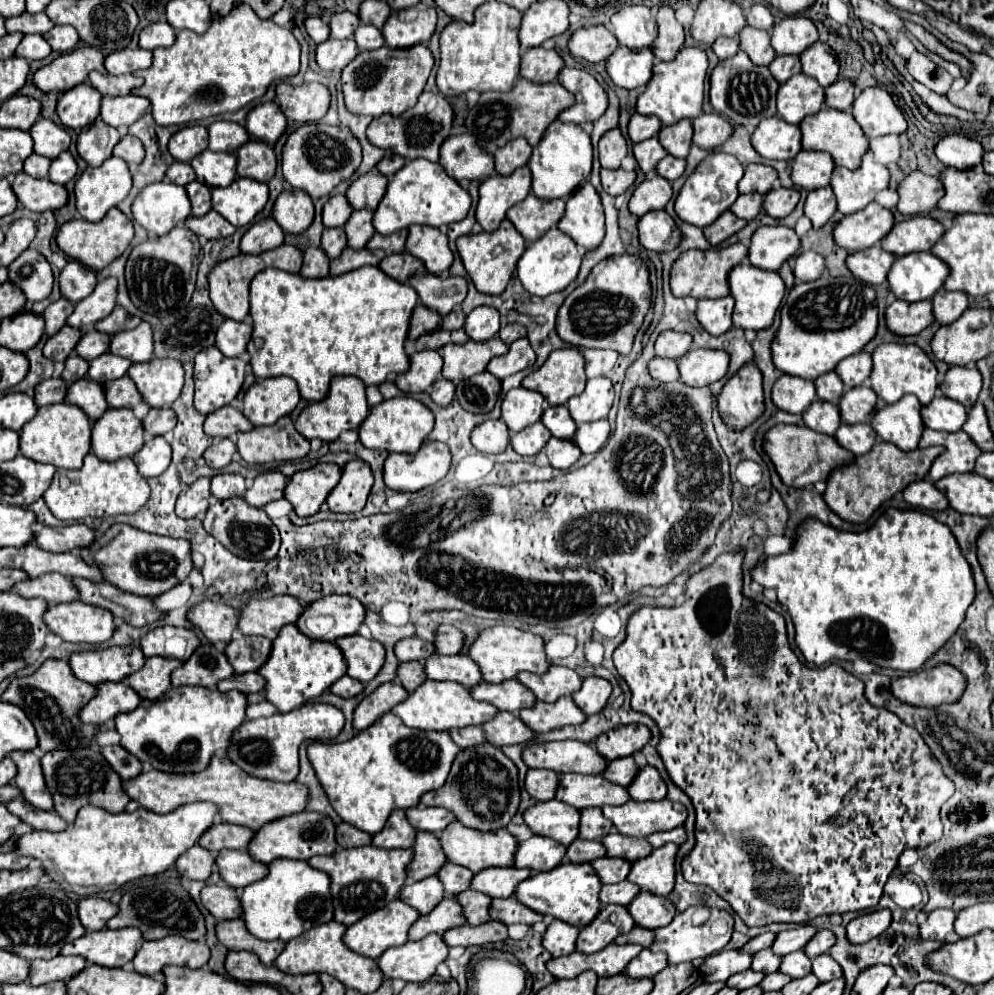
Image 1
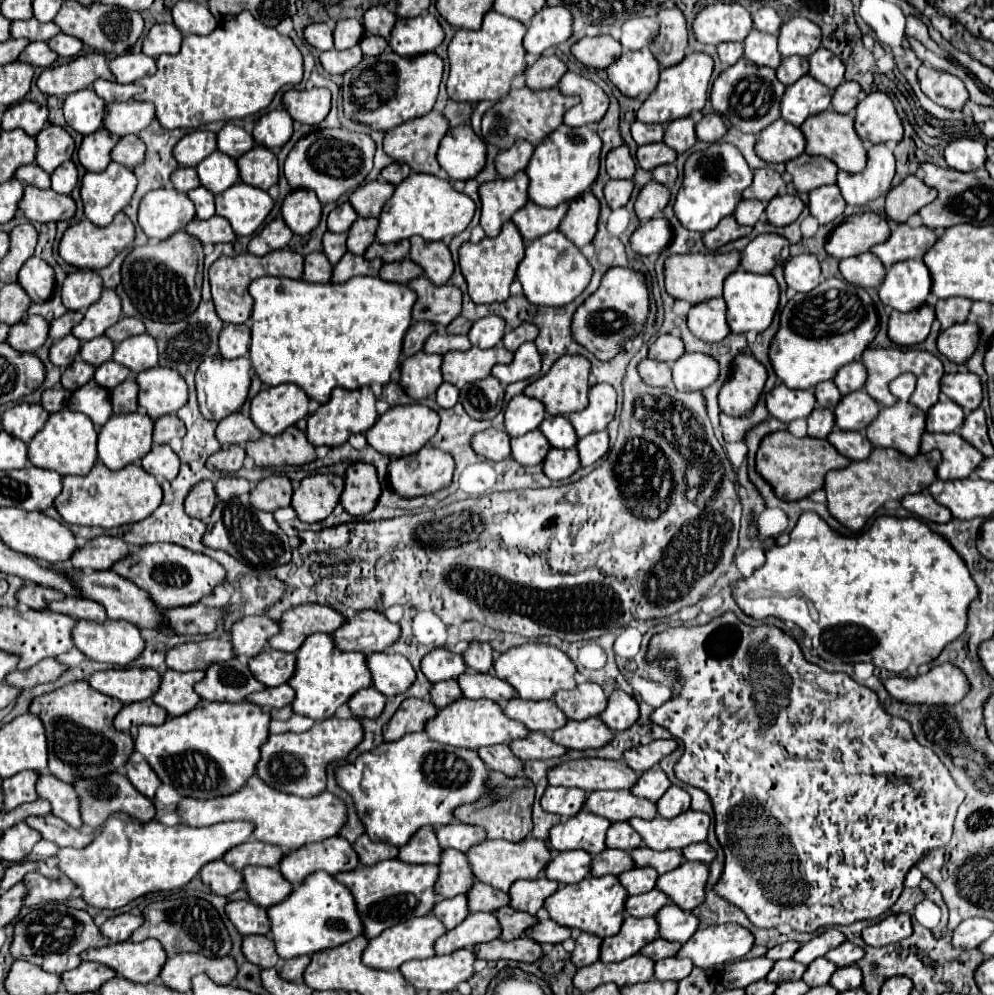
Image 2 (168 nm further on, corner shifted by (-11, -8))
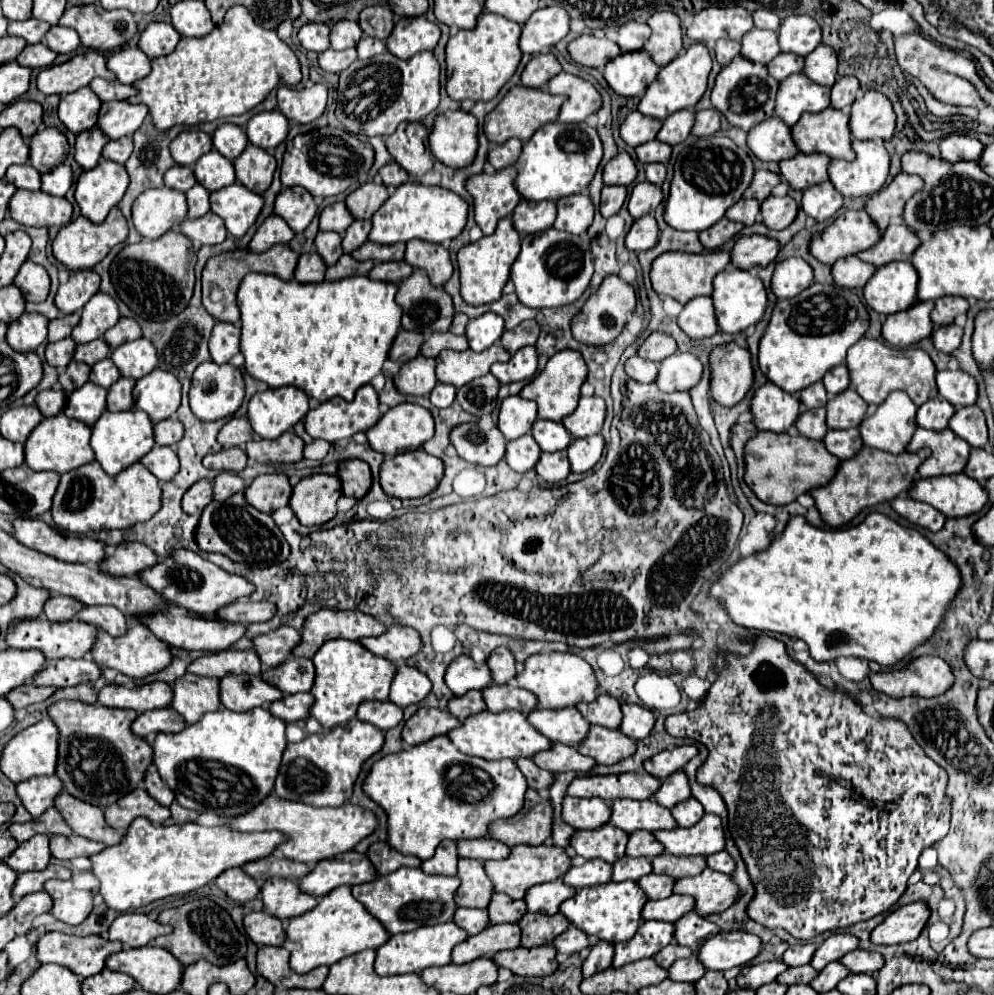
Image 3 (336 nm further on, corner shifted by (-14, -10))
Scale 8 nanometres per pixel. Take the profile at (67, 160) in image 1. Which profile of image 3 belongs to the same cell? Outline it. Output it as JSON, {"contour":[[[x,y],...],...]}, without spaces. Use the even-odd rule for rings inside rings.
{"contour":[[[61,164],[41,176],[41,190],[51,196],[65,196],[65,192],[71,188],[71,182],[71,168]]]}

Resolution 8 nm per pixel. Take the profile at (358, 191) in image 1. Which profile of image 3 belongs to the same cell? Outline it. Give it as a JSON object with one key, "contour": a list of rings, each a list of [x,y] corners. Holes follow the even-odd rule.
{"contour":[[[363,184],[355,192],[351,192],[345,200],[349,212],[353,218],[359,220],[371,220],[375,210],[389,198],[389,190],[383,184]]]}

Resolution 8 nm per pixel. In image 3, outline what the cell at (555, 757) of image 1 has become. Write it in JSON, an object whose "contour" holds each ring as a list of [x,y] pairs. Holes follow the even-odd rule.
{"contour":[[[627,772],[615,776],[583,776],[575,778],[569,786],[571,796],[579,798],[631,798],[631,800],[649,800],[659,790],[661,780],[643,772]]]}

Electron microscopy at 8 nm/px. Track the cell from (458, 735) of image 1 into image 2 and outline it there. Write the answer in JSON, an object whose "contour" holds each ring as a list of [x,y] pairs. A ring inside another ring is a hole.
{"contour":[[[484,746],[478,750],[478,754],[492,770],[500,770],[508,776],[516,776],[518,772],[522,772],[522,760],[516,758],[508,746]]]}

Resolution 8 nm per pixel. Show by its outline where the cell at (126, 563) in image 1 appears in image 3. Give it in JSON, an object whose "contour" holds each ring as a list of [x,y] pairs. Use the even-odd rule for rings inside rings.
{"contour":[[[177,550],[173,556],[165,558],[157,566],[149,568],[147,572],[141,572],[141,578],[169,602],[183,606],[195,614],[211,616],[211,618],[217,614],[219,608],[235,602],[237,598],[251,596],[255,592],[255,586],[251,582],[247,582],[243,576],[229,574],[223,568],[215,566],[213,562],[209,562],[207,558],[203,558],[191,550]]]}

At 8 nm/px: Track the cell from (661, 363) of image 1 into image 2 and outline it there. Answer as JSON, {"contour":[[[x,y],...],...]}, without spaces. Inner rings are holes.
{"contour":[[[646,358],[638,364],[638,372],[644,378],[644,382],[650,386],[666,388],[672,382],[672,368],[666,362],[656,362],[656,360]]]}

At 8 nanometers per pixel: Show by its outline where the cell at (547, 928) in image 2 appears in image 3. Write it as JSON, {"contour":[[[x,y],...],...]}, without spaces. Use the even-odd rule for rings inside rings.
{"contour":[[[571,926],[567,932],[563,932],[561,936],[555,938],[553,946],[555,946],[559,952],[571,956],[571,954],[587,948],[587,946],[589,946],[589,938],[587,938],[587,934],[585,934],[583,930]]]}

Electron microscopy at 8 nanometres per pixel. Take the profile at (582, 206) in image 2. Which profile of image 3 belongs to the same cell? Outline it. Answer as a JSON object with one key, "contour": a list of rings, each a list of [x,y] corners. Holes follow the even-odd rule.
{"contour":[[[581,192],[557,200],[557,218],[553,228],[569,234],[583,234],[591,226],[591,220],[593,220],[593,202],[589,194]]]}

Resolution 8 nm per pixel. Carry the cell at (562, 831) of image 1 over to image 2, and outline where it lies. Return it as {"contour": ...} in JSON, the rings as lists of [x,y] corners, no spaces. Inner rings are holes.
{"contour":[[[580,810],[580,814],[568,818],[566,822],[558,822],[550,830],[550,844],[556,850],[586,850],[590,854],[598,854],[606,848],[604,838],[610,822],[592,812]]]}

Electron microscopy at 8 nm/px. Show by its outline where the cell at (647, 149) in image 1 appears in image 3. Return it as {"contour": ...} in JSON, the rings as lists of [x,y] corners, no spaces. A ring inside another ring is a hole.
{"contour":[[[659,140],[645,142],[645,144],[637,146],[635,152],[637,152],[637,158],[639,158],[643,164],[651,164],[651,162],[667,162],[667,160],[671,158],[671,146],[659,142]]]}

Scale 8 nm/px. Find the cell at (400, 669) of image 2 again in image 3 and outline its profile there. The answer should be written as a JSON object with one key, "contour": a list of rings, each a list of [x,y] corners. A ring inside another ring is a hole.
{"contour":[[[405,666],[397,668],[389,700],[401,708],[407,708],[411,704],[419,704],[421,700],[425,700],[429,692],[431,692],[431,680],[423,672]]]}

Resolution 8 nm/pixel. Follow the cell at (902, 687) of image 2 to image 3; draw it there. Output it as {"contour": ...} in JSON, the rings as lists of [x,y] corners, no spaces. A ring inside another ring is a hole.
{"contour":[[[921,656],[909,666],[891,672],[871,672],[871,686],[891,698],[923,696],[933,698],[953,684],[951,668],[939,656]]]}

